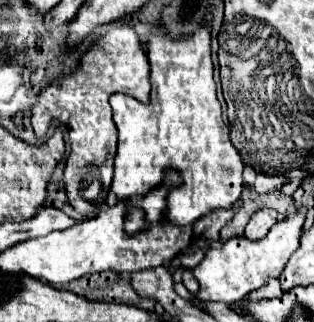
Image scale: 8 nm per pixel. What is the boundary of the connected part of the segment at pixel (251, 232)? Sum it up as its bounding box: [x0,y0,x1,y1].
[244,210,278,240]

